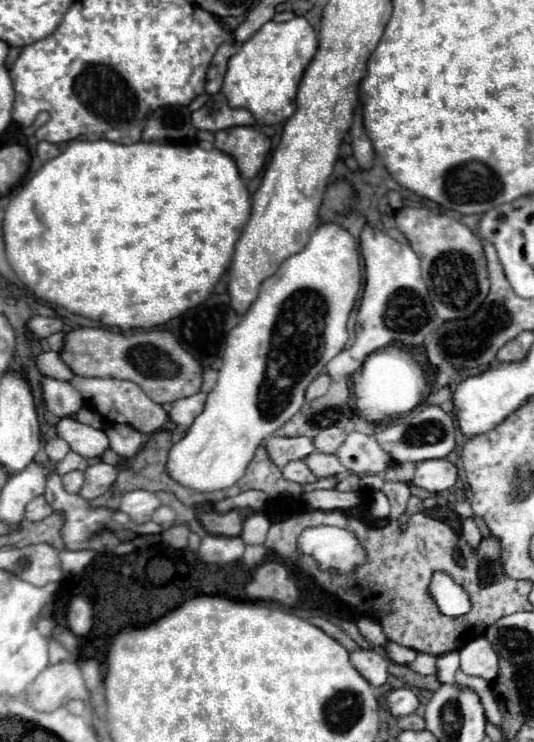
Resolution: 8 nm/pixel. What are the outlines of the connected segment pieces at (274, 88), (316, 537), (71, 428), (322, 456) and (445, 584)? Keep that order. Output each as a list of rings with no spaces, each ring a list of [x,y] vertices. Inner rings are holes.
[[[294,17],[284,23],[268,21],[246,43],[242,43],[236,55],[230,57],[222,93],[232,107],[252,111],[260,125],[280,123],[294,113],[294,97],[298,91],[298,83],[316,49],[316,33],[304,17]]]
[[[310,527],[306,529],[298,539],[298,549],[306,555],[312,555],[322,571],[336,571],[336,573],[350,573],[350,569],[356,569],[364,563],[366,553],[360,541],[354,533],[340,529],[340,527]]]
[[[64,417],[58,423],[58,435],[64,441],[68,441],[72,451],[76,451],[88,459],[102,457],[102,453],[108,449],[108,437],[102,429],[94,429],[72,417]]]
[[[314,451],[312,455],[308,455],[306,463],[308,463],[308,467],[312,469],[312,473],[318,479],[332,477],[332,475],[338,475],[338,473],[346,471],[344,465],[340,465],[340,461],[338,461],[336,455],[326,455],[326,453],[318,453],[318,451]]]
[[[442,571],[432,573],[428,595],[436,603],[438,611],[448,617],[466,615],[472,607],[468,591],[462,585],[458,585],[448,573]]]

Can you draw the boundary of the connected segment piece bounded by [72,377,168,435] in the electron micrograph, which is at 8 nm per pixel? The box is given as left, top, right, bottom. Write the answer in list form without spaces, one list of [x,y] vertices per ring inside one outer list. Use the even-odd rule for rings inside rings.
[[[74,377],[72,385],[82,393],[86,405],[96,409],[102,417],[106,417],[110,423],[126,423],[134,429],[138,429],[144,435],[152,435],[160,431],[168,419],[168,413],[156,405],[136,383],[132,381],[120,381],[120,379],[86,379],[86,377]]]

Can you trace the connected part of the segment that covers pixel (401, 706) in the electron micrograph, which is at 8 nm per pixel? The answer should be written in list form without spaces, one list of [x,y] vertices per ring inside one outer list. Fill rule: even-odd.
[[[402,687],[402,689],[394,689],[390,695],[388,695],[388,709],[394,717],[404,717],[404,715],[410,715],[418,709],[420,701],[416,697],[416,693],[408,687]]]

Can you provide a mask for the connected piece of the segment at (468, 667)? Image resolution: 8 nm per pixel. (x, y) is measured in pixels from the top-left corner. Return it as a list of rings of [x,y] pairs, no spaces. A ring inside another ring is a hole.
[[[478,637],[460,649],[460,669],[466,675],[494,681],[498,675],[498,653],[486,637]]]

